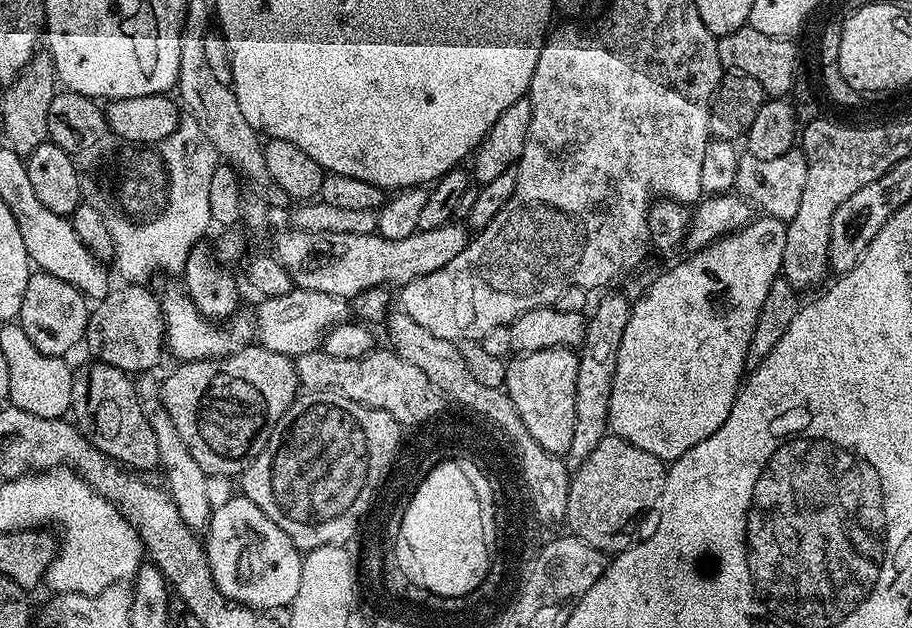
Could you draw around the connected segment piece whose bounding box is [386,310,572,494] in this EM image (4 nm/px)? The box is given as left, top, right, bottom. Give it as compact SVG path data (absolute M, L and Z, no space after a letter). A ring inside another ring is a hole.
M399 310L389 311L386 317L387 324L387 347L391 351L397 352L402 358L406 358L406 362L418 366L418 370L422 370L422 374L426 374L428 380L435 380L441 388L448 389L449 392L459 396L465 403L472 404L472 407L479 409L484 416L492 417L496 425L502 426L502 429L515 438L519 445L523 445L524 458L518 462L519 475L522 478L540 476L536 482L542 482L542 480L548 480L550 476L558 476L558 482L562 482L562 494L568 494L572 478L567 463L557 453L542 450L542 446L538 446L538 442L534 442L534 438L530 438L530 430L526 430L522 418L518 418L518 410L514 410L514 402L510 402L508 393L503 388L482 386L482 382L478 382L478 378L474 378L474 374L470 374L457 341L437 338L436 335L430 334L430 330L418 326L418 322L414 322L414 318L410 318Z

